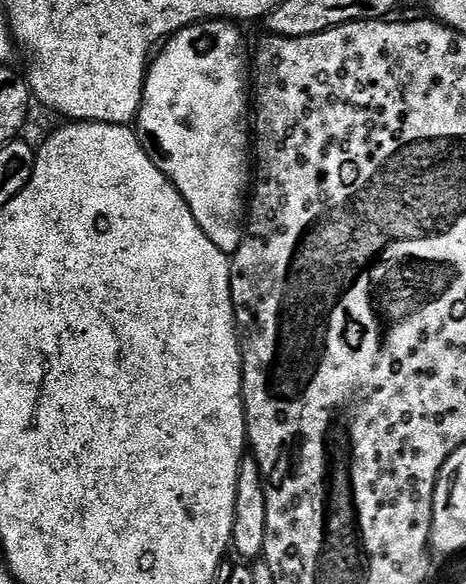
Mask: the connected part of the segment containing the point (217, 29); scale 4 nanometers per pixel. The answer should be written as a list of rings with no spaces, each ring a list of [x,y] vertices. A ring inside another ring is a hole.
[[[201,20],[200,23],[191,24],[189,28],[184,28],[171,37],[155,53],[155,56],[157,55],[156,61],[154,61],[154,56],[151,63],[147,65],[142,102],[134,121],[134,131],[139,136],[140,143],[144,145],[144,148],[150,154],[150,158],[158,166],[158,170],[162,170],[162,174],[166,174],[168,181],[180,191],[182,198],[190,206],[198,226],[206,234],[206,238],[210,238],[210,242],[214,242],[214,246],[218,246],[218,250],[229,254],[235,254],[244,241],[246,235],[246,201],[250,196],[250,68],[249,65],[248,68],[244,65],[244,40],[240,37],[240,32],[236,28],[239,27],[227,20]]]

